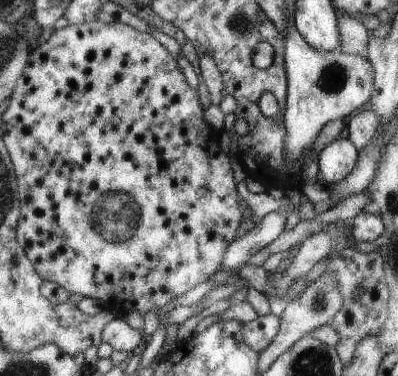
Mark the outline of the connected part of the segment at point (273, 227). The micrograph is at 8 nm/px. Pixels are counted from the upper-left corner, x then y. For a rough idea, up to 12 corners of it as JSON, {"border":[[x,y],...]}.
{"border":[[279,211],[263,216],[230,242],[219,269],[239,270],[246,260],[284,230]]}

